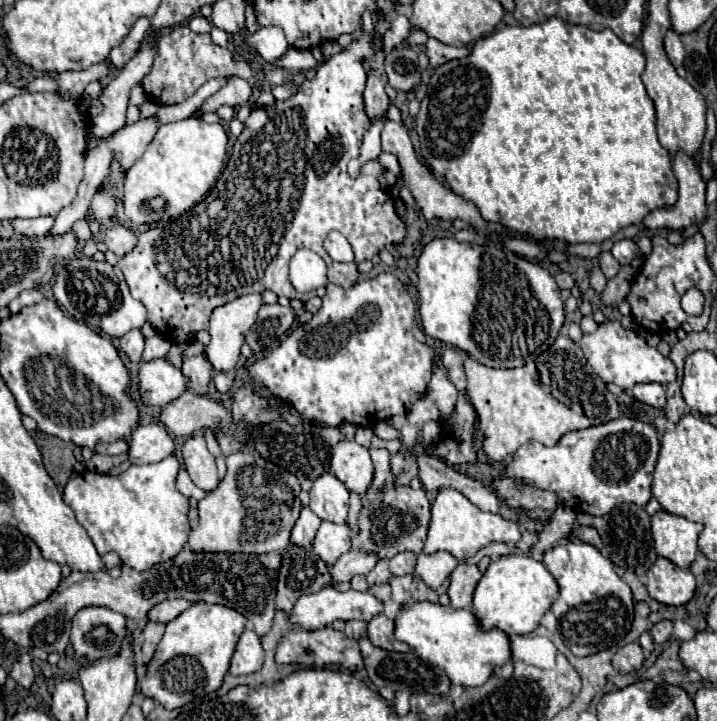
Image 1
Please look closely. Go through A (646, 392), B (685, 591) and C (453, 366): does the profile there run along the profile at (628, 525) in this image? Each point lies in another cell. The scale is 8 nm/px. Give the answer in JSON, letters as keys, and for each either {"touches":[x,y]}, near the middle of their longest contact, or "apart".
{"A":"apart","B":{"touches":[650,567]},"C":"apart"}

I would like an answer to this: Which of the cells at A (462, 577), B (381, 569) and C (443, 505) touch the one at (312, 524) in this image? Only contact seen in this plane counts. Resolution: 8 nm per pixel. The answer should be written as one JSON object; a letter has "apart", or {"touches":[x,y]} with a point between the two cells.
{"A":"apart","B":"apart","C":"apart"}

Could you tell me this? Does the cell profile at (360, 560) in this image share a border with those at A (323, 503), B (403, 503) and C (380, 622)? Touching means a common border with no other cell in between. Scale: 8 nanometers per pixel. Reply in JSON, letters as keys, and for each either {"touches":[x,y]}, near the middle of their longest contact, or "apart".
{"A":"apart","B":{"touches":[365,552]},"C":"apart"}

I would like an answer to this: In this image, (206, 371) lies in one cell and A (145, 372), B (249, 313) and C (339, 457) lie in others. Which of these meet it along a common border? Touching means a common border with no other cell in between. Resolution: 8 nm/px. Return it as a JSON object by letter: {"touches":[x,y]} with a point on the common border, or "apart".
{"A":{"touches":[187,378]},"B":{"touches":[210,363]},"C":"apart"}

